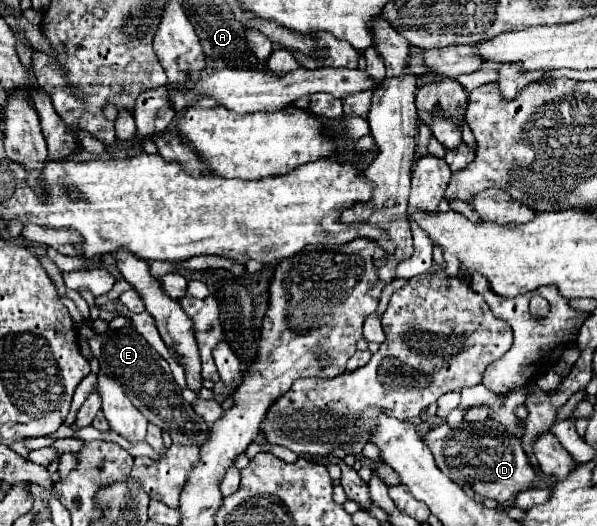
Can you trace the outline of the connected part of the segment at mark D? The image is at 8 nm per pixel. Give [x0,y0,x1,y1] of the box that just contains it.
[424,419,554,503]

